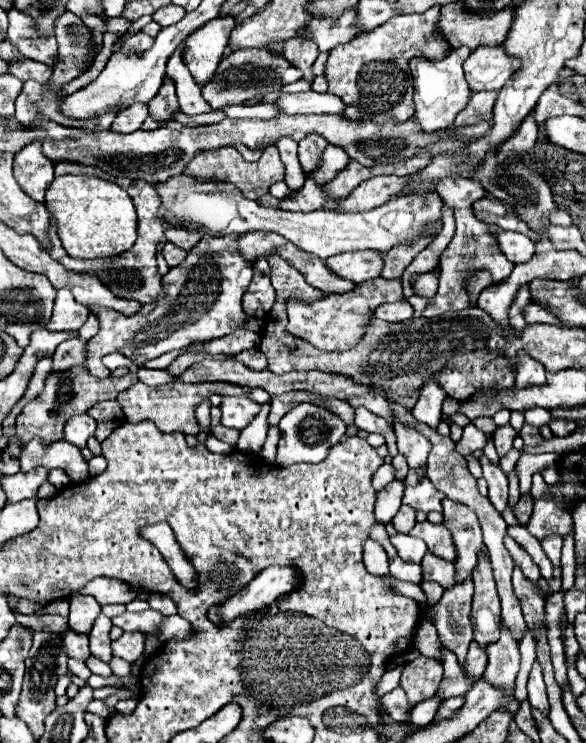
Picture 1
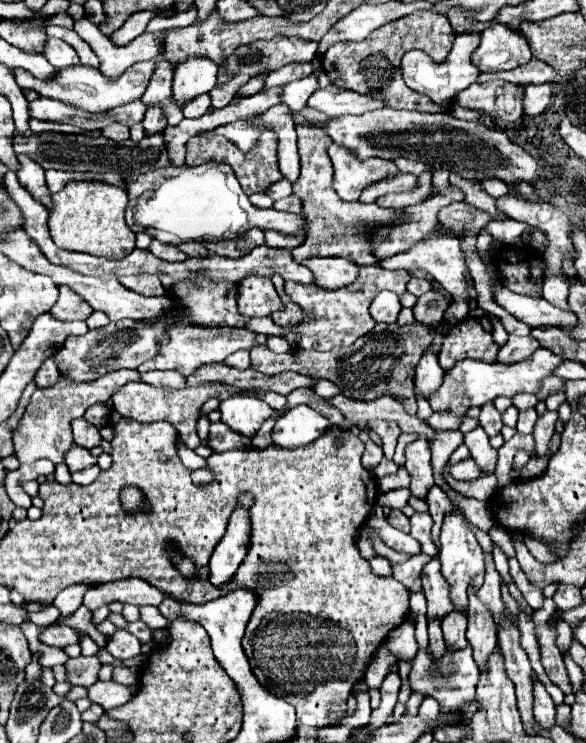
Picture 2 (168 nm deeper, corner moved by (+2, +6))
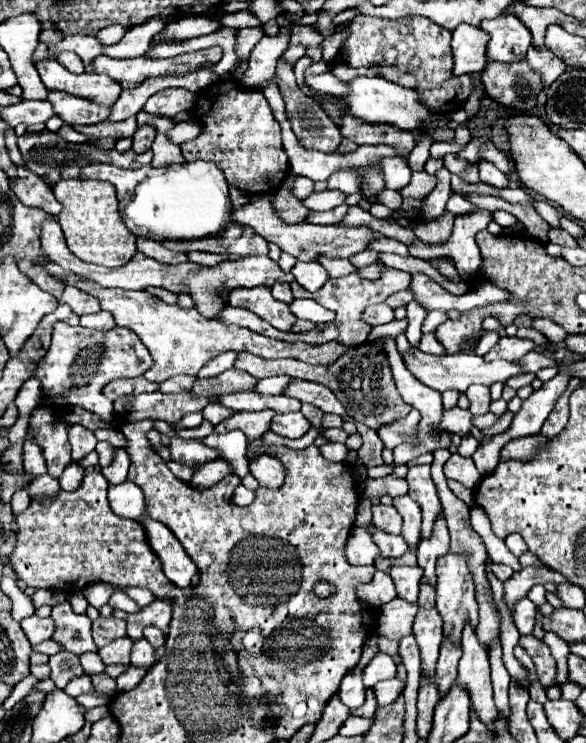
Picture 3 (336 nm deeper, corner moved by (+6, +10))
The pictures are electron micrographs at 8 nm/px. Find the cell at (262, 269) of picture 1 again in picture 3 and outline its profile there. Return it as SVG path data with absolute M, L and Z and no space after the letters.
M256 286L256 288L236 288L230 292L230 300L228 300L230 306L240 306L240 308L248 308L250 312L254 312L256 316L264 318L266 322L270 322L274 328L278 330L290 330L292 324L298 320L292 312L290 312L290 306L272 298L272 292L268 286Z

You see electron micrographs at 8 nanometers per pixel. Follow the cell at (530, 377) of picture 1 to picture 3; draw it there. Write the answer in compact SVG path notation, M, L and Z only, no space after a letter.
M502 336L500 342L484 356L484 360L486 362L492 362L496 358L520 360L524 354L528 354L534 348L536 348L536 344L532 340L524 340L524 338L518 338L518 336Z

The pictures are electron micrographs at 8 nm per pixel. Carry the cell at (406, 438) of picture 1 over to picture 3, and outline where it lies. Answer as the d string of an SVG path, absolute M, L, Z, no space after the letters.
M414 464L408 466L408 476L406 482L410 486L410 498L416 500L422 508L422 536L430 536L432 524L442 510L436 486L430 478L430 464Z

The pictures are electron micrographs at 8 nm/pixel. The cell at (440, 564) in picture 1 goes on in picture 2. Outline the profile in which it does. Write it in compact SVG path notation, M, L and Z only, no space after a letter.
M432 558L422 574L422 592L428 602L426 618L430 620L442 620L446 614L450 614L452 602L448 596L448 584L444 582L444 576L440 574L440 562L438 558Z

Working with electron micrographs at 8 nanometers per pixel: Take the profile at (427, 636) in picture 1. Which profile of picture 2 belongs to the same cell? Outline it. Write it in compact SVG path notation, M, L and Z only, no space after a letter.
M470 646L466 650L460 650L460 652L446 652L442 656L442 660L438 660L438 662L432 660L432 654L428 650L418 652L414 662L412 662L412 670L408 674L410 690L436 698L440 702L440 718L444 722L448 722L450 726L466 724L458 716L448 716L448 714L458 714L468 702L474 700L478 680L480 680L480 670L478 670L478 666L472 658L472 648Z

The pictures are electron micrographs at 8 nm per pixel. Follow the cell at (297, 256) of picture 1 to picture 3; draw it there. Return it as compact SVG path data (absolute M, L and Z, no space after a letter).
M48 214L48 218L42 222L42 236L40 236L40 242L42 242L42 252L56 264L60 264L64 270L68 272L74 272L82 278L88 278L88 280L94 280L98 282L100 286L112 286L112 288L126 288L126 290L144 290L148 286L160 286L160 288L166 288L174 294L178 292L184 292L184 294L190 294L194 304L196 304L196 310L206 316L206 318L214 318L226 304L228 304L228 294L238 288L238 286L262 286L266 285L272 287L276 282L292 282L294 276L290 272L284 272L274 260L270 260L268 256L242 256L238 260L224 260L220 262L218 266L200 266L200 264L194 264L194 262L184 262L184 264L160 264L156 262L154 258L148 258L144 254L134 254L132 260L120 268L104 268L104 266L98 266L98 264L88 264L88 262L82 262L80 258L76 258L68 248L66 248L66 242L64 242L64 236L62 236L62 230L60 230L60 224L56 222L56 218L52 218Z

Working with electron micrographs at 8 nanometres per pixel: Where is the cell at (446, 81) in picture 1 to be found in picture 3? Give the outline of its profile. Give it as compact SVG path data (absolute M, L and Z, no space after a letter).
M460 24L452 38L452 54L454 54L454 74L472 74L482 72L486 66L486 44L488 34L476 26Z

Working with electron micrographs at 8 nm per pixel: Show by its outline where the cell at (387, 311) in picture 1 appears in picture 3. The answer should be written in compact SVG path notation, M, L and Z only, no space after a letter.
M382 302L382 304L372 304L364 310L364 320L370 324L370 326L380 326L380 324L386 324L390 320L394 320L394 310Z

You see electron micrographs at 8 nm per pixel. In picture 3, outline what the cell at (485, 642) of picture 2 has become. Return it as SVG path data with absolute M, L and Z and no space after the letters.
M466 624L462 632L462 650L464 654L458 666L460 684L468 686L472 706L476 706L474 710L478 712L480 720L492 726L492 718L496 718L496 706L492 698L488 650L484 648L484 644L480 644L470 624Z

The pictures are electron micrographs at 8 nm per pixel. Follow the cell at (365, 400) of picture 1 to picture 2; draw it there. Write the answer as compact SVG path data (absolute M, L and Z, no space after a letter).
M320 380L320 384L316 384L316 386L312 386L312 390L316 392L316 394L320 394L322 398L330 398L330 396L336 396L340 390L332 384L332 382L328 382L328 380Z

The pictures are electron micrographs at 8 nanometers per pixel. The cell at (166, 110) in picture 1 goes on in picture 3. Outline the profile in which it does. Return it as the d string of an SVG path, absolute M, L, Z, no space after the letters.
M148 124L140 126L140 128L136 130L136 134L134 134L134 144L132 144L132 148L134 148L136 152L148 150L148 148L152 146L152 142L154 142L154 136L156 136L156 130L154 130L152 126L148 126Z

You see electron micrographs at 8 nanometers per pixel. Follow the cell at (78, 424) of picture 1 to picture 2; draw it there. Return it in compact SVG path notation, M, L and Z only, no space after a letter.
M78 418L78 420L72 420L72 430L74 430L74 444L90 450L94 446L100 446L100 434L98 430L86 422L84 418Z

